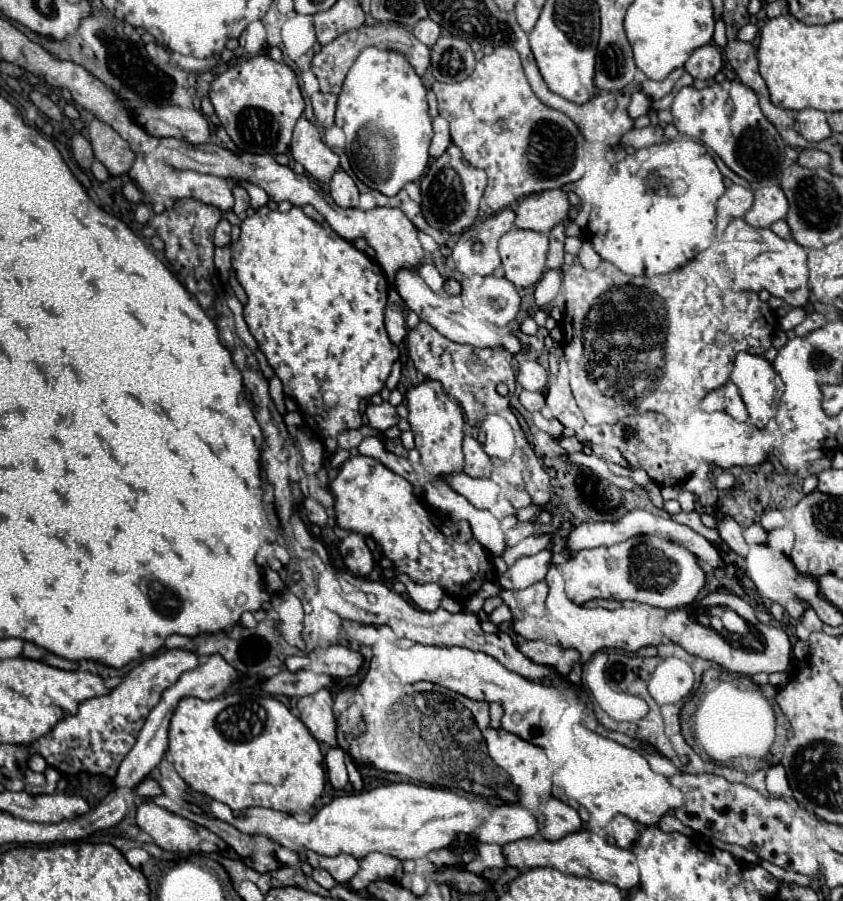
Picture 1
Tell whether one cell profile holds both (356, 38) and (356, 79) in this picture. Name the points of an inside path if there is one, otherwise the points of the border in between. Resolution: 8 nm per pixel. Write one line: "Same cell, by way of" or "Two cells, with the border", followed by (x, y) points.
Two cells, with the border (338, 94), (342, 91), (349, 69), (357, 61), (361, 51), (364, 51), (367, 47), (376, 47), (385, 51), (396, 51), (407, 59), (411, 67)

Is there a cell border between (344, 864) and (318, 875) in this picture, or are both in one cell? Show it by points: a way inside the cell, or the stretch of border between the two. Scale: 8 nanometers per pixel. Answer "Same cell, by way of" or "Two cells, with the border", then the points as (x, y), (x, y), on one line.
Two cells, with the border (313, 869), (325, 869), (325, 871), (328, 871), (333, 876), (333, 879), (335, 879), (335, 881), (337, 881), (338, 884)

